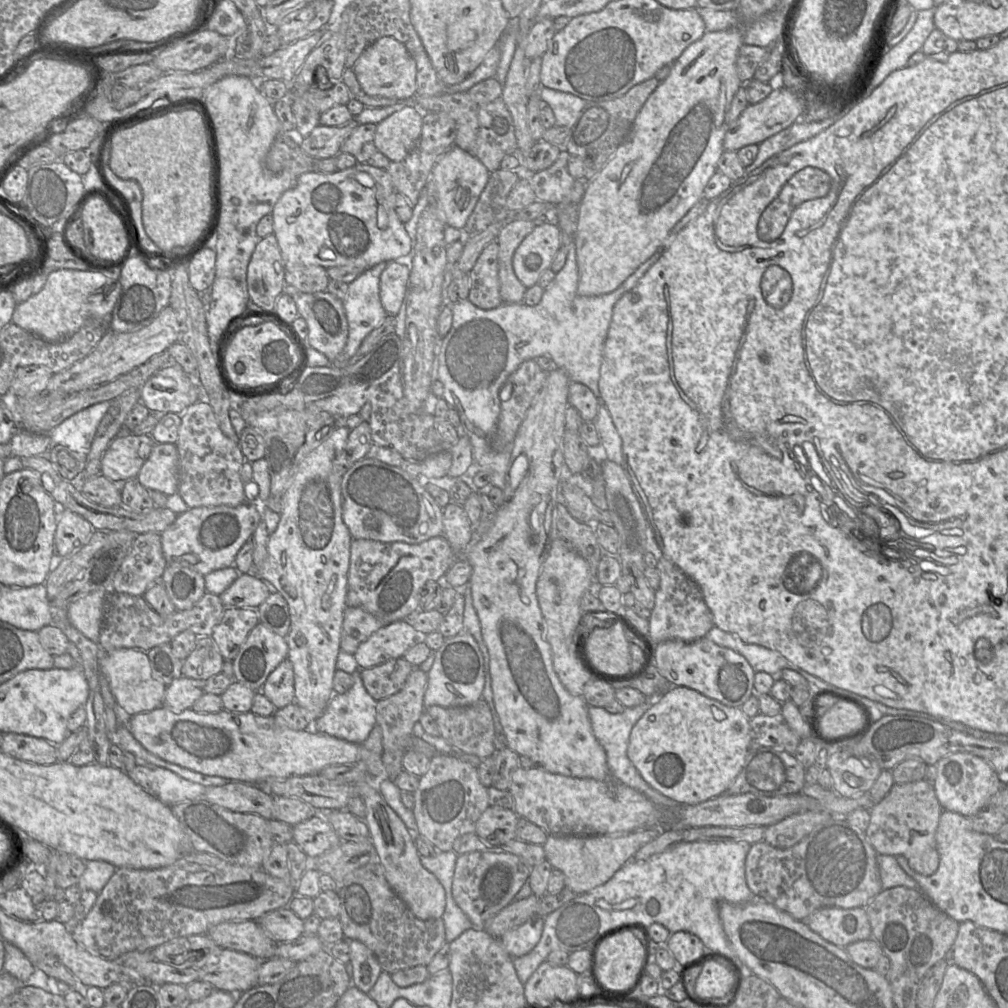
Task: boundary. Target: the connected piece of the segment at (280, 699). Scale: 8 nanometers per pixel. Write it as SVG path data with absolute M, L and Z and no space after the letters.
M286 658L269 674L260 691L277 709L295 701L294 669L289 659Z

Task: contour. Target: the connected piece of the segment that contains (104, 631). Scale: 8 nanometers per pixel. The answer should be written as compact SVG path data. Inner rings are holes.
M108 591L103 604L98 644L102 652L122 648L149 651L155 646L170 643L176 635L186 630L198 637L211 636L214 627L221 621L225 609L219 595L206 592L192 608L176 610L171 615L162 616L147 603L143 596Z

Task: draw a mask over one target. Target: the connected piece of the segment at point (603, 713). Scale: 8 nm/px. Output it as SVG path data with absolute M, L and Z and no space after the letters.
M649 699L648 701L634 707L625 707L621 713L609 713L603 707L589 706L588 716L591 722L593 734L606 752L607 765L611 777L639 791L654 805L660 808L667 817L671 817L680 804L652 788L641 777L627 756L631 730L641 716L648 710L653 700L654 699Z

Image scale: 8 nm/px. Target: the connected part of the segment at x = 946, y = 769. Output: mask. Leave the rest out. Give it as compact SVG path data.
M957 752L945 756L936 764L937 777L934 789L943 810L970 817L987 808L990 799L1002 788L997 773L979 756L968 752Z

